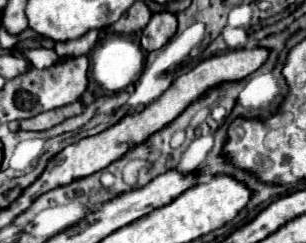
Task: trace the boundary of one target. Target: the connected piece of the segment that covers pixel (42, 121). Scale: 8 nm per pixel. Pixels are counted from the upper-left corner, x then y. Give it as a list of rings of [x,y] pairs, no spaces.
[[[76,100],[76,102],[68,104],[68,106],[54,108],[54,110],[48,110],[48,112],[38,114],[38,116],[34,116],[34,118],[24,120],[24,130],[48,130],[48,128],[52,128],[52,126],[56,126],[56,124],[64,122],[66,118],[80,114],[82,110],[84,110],[82,102],[80,102],[80,100]]]

